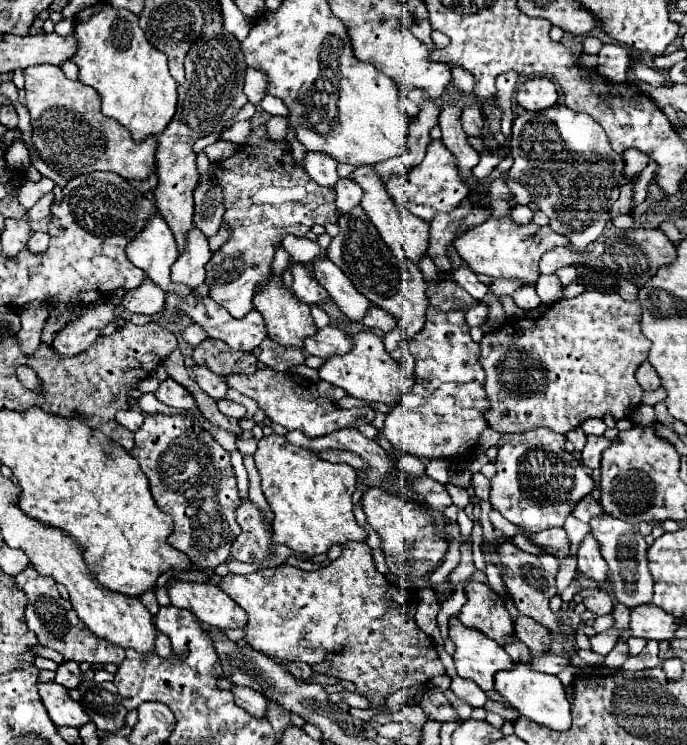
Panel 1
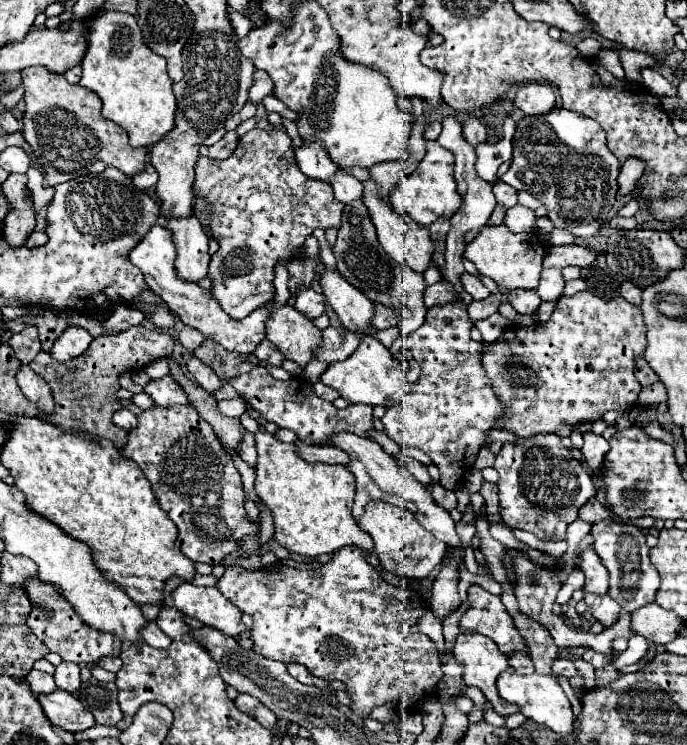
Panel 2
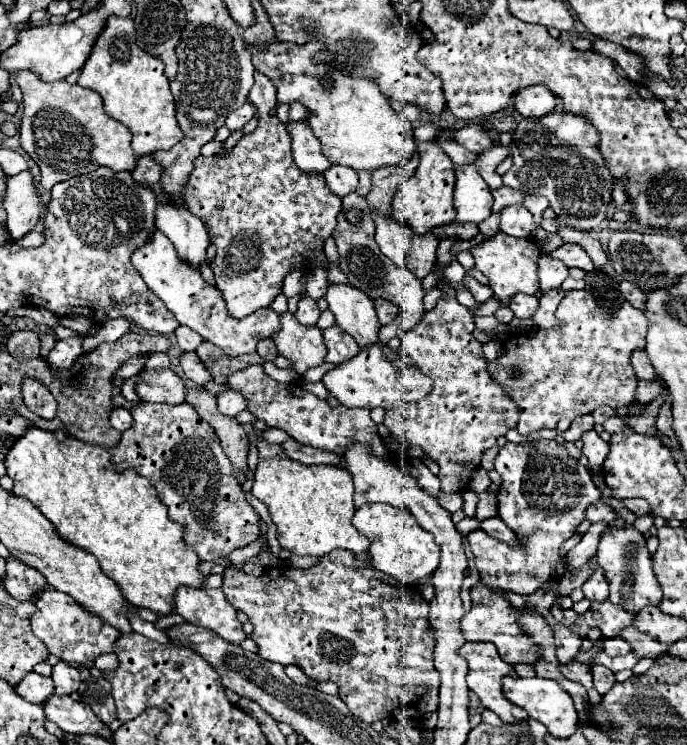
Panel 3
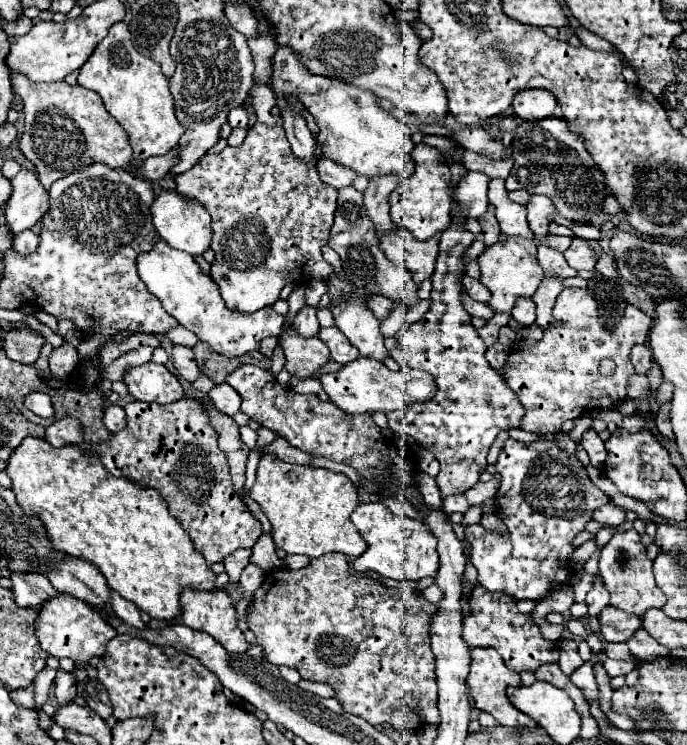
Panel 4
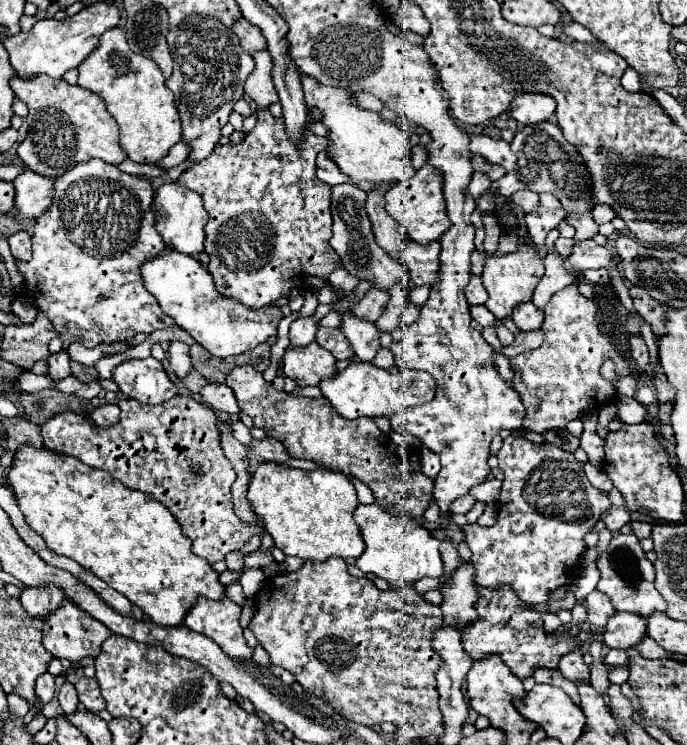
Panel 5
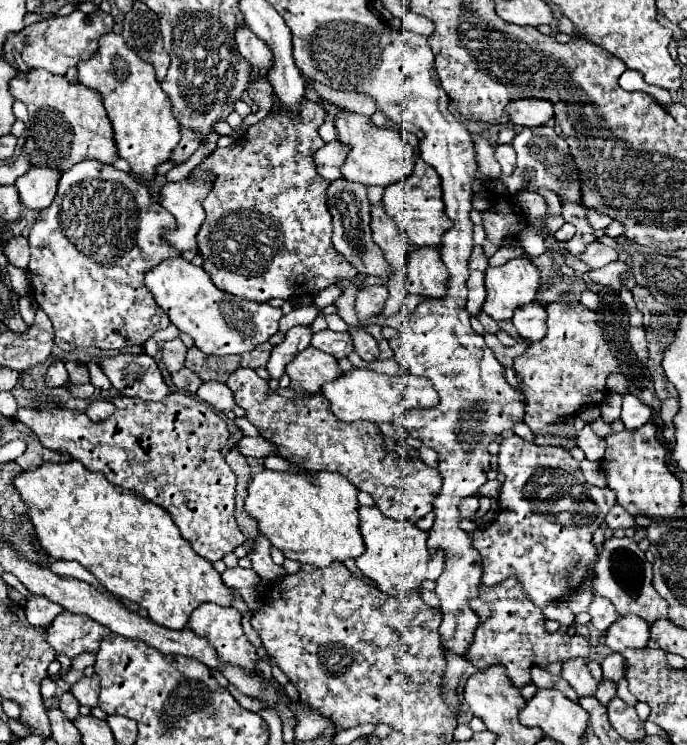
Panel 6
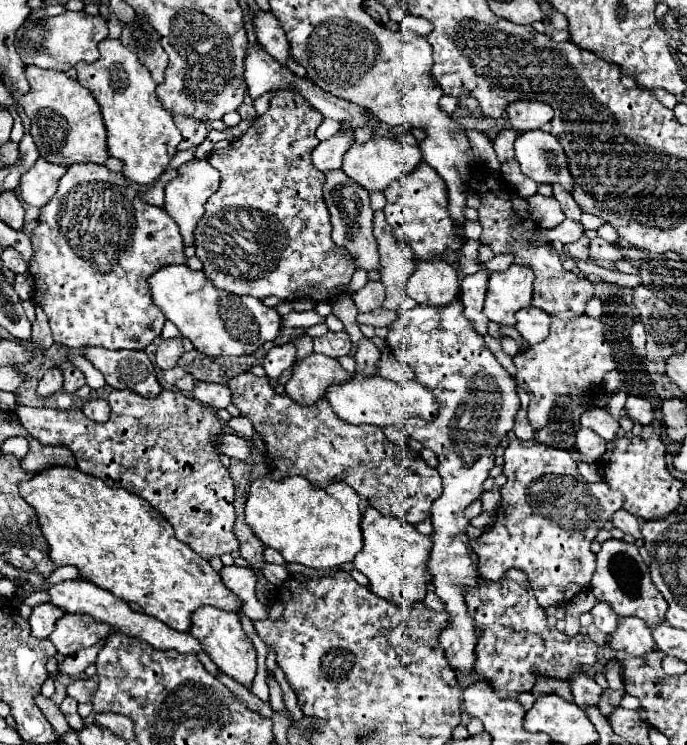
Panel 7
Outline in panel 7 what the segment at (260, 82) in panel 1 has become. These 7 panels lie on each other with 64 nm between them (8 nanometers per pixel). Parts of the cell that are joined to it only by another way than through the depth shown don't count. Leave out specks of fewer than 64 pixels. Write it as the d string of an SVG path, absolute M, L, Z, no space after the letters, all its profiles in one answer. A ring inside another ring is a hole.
M278 90L270 98L270 108L252 122L242 138L210 154L208 162L222 174L222 178L220 188L206 202L206 212L200 218L200 224L196 224L194 246L196 256L204 264L202 272L216 288L238 296L276 296L284 302L300 298L330 302L336 294L348 290L356 266L348 252L334 244L330 236L332 224L322 198L324 174L316 170L310 158L320 142L314 132L322 120L322 114L310 108L300 94Z

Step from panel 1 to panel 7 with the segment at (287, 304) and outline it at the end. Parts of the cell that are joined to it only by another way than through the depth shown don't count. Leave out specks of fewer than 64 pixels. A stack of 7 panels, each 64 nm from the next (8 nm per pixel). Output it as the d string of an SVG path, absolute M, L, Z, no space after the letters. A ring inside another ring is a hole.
M310 354L302 362L296 362L292 378L286 382L286 394L300 406L312 406L326 396L326 390L334 384L346 382L354 374L346 372L336 358L322 354Z

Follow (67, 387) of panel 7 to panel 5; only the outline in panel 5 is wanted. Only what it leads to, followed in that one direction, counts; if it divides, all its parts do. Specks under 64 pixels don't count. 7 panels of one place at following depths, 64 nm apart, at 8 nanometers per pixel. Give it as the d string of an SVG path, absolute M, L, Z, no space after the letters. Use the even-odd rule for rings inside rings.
M72 362L72 376L78 378L80 382L94 382L98 378L98 372L96 372L96 368Z

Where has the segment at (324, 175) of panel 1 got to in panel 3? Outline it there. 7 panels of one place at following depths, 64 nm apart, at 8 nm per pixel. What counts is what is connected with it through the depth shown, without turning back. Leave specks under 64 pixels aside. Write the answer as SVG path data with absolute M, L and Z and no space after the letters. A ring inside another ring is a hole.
M288 122L286 130L292 138L292 154L300 170L322 174L326 168L330 168L328 158L320 150L320 142L316 140L306 122Z

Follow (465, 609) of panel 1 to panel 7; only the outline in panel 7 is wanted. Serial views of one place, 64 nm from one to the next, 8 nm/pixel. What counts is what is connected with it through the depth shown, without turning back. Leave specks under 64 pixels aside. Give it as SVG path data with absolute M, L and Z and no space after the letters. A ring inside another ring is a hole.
M510 569L496 582L488 584L488 580L478 580L476 588L468 588L466 592L468 614L476 622L476 674L482 676L496 688L500 698L518 698L522 692L530 692L536 684L538 676L570 680L576 672L588 672L598 660L598 646L590 640L588 634L578 634L574 638L556 630L556 626L548 626L546 610L538 606L532 588L528 588L528 578L524 572Z

